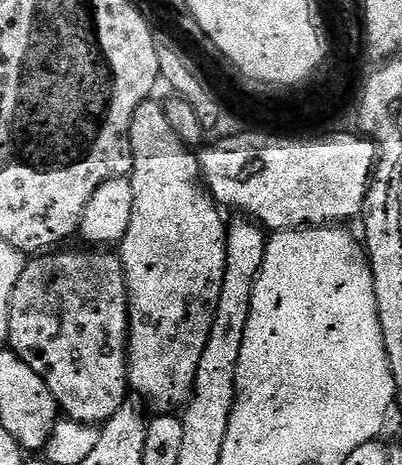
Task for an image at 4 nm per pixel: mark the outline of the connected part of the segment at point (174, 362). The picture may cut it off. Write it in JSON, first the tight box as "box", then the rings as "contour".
{"box":[117,98,228,413],"contour":[[[150,98],[141,105],[137,105],[137,113],[133,113],[133,125],[131,126],[131,148],[133,149],[133,169],[129,178],[133,189],[133,217],[129,217],[129,229],[125,229],[125,237],[117,247],[118,254],[123,260],[123,272],[127,282],[127,318],[129,320],[127,381],[130,390],[136,396],[142,397],[150,406],[152,403],[156,407],[154,409],[156,412],[167,413],[172,409],[182,408],[190,400],[195,389],[197,365],[201,365],[201,353],[205,353],[205,345],[209,341],[209,333],[213,329],[217,301],[221,301],[221,285],[225,277],[225,261],[227,260],[228,224],[223,223],[224,212],[204,184],[203,176],[199,170],[198,154],[173,131],[173,126],[169,125],[169,120],[163,112],[162,102]]]}

